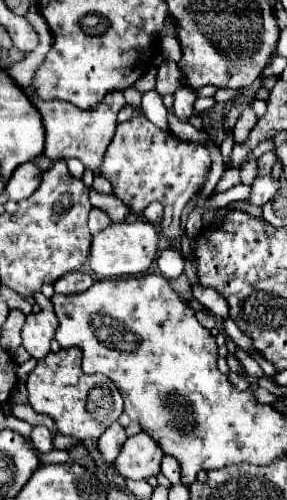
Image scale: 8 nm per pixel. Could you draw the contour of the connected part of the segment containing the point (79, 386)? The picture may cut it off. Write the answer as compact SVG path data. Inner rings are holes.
M61 348L39 360L27 378L27 392L35 412L51 416L61 434L81 440L99 438L123 412L123 398L117 386L103 374L85 374L81 370L81 348Z

